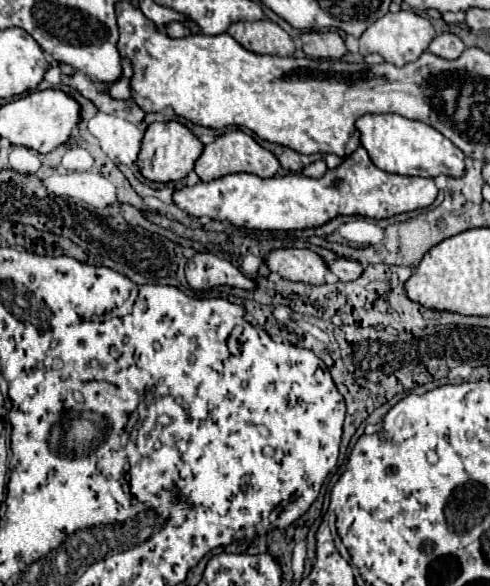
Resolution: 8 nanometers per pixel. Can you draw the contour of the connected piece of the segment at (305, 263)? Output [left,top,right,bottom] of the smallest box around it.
[266,249,328,285]

